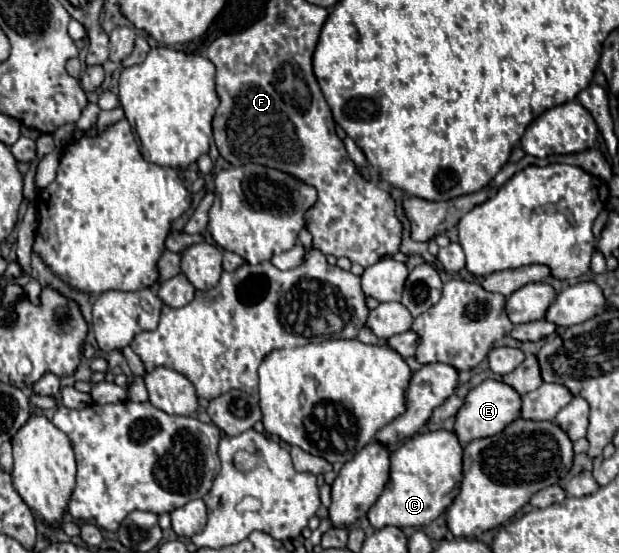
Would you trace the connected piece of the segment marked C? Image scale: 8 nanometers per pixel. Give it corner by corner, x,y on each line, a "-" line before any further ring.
435,430
413,436
391,456
389,482
379,500
369,510
369,522
375,530
385,526
427,526
441,516
457,496
461,484
461,446
457,436
447,430

